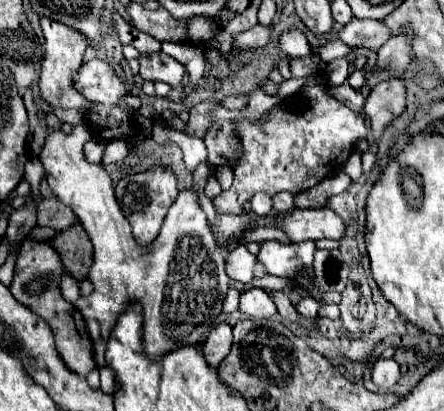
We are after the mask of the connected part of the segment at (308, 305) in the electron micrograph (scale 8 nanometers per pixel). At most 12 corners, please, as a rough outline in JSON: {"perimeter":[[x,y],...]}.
{"perimeter":[[304,296],[296,304],[298,314],[316,320],[318,302],[314,296]]}

